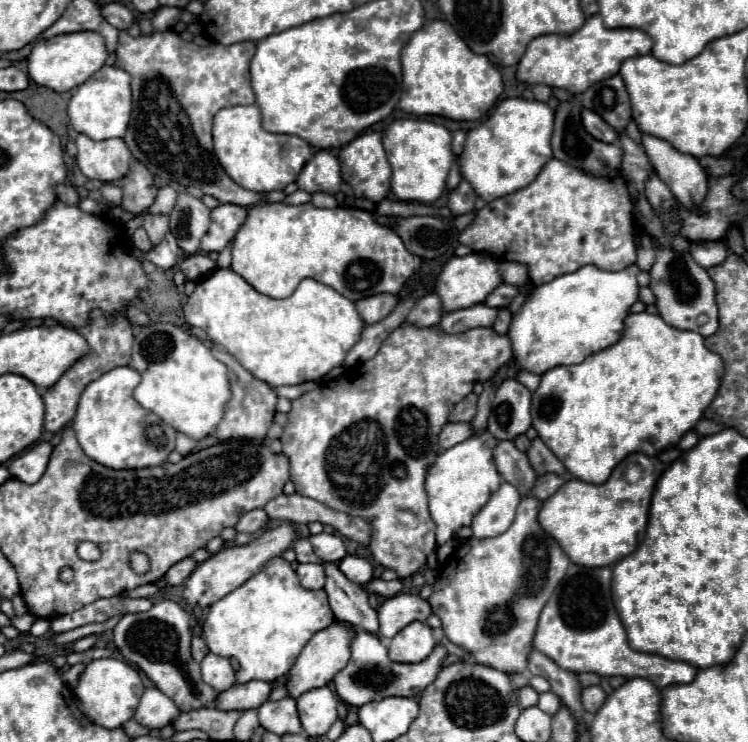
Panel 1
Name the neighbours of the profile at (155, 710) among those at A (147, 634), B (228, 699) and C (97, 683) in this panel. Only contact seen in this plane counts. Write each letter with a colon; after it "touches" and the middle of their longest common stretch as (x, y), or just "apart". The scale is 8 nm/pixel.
A: touches (169, 697)
B: apart
C: touches (138, 703)

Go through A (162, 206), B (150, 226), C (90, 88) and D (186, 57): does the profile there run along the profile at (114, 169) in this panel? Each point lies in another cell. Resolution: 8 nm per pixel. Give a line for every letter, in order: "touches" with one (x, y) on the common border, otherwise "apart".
A: apart
B: apart
C: touches (98, 140)
D: touches (127, 146)

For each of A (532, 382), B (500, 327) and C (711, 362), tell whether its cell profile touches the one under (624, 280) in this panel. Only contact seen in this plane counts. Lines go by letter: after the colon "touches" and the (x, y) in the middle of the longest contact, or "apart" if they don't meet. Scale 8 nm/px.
A: touches (531, 372)
B: touches (508, 324)
C: touches (591, 353)

